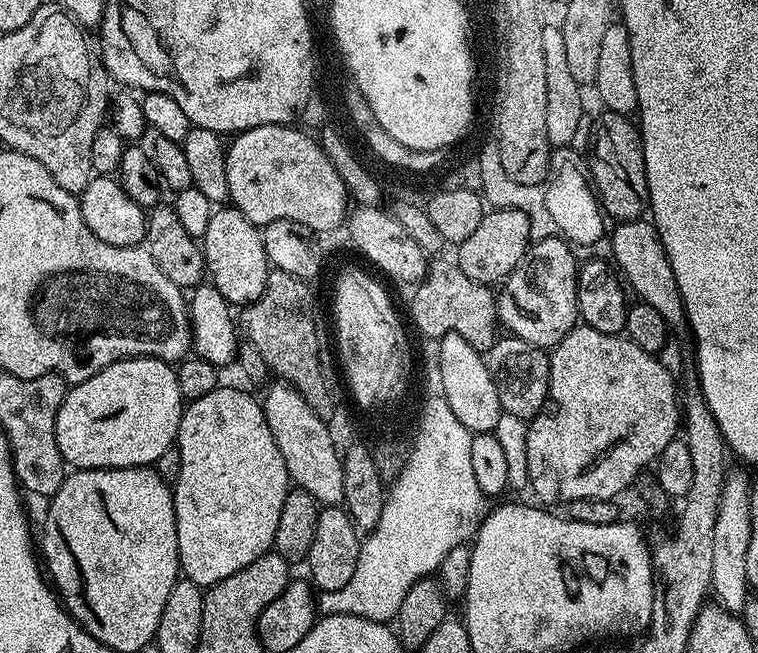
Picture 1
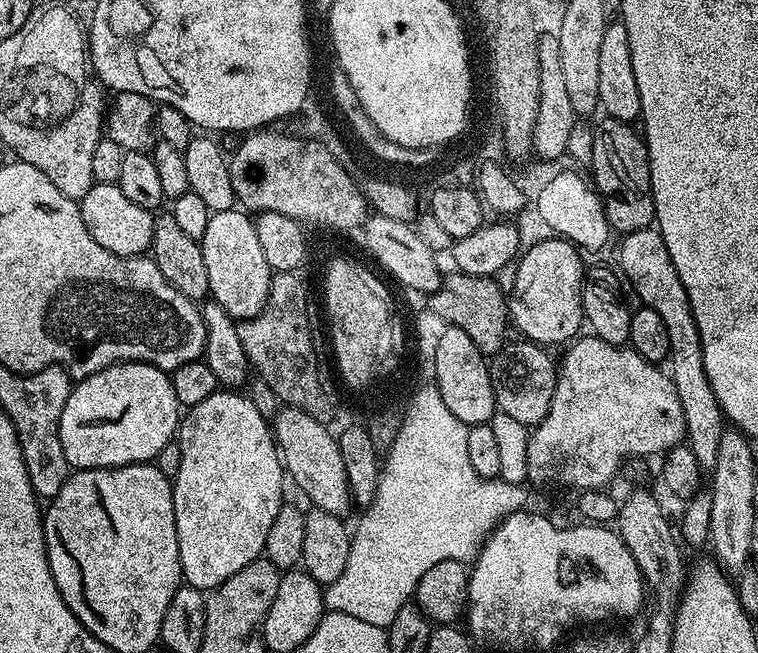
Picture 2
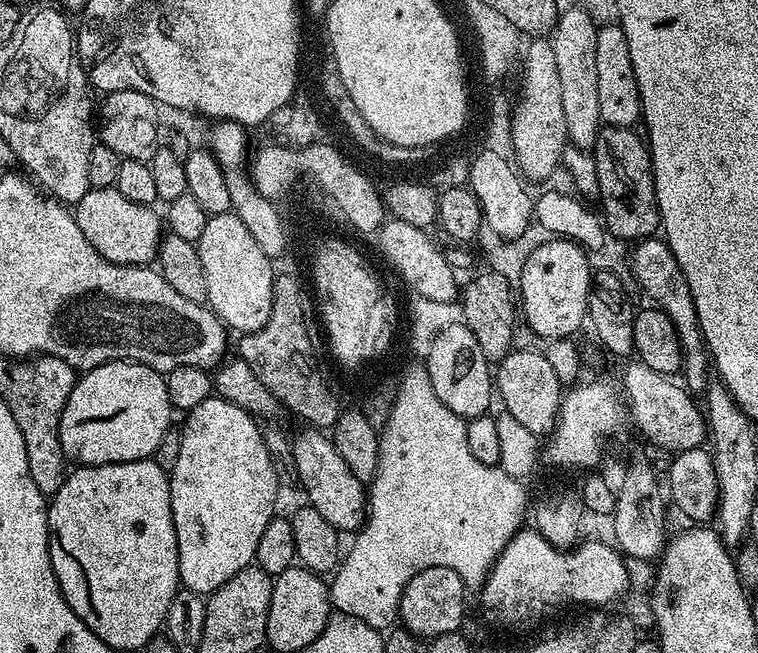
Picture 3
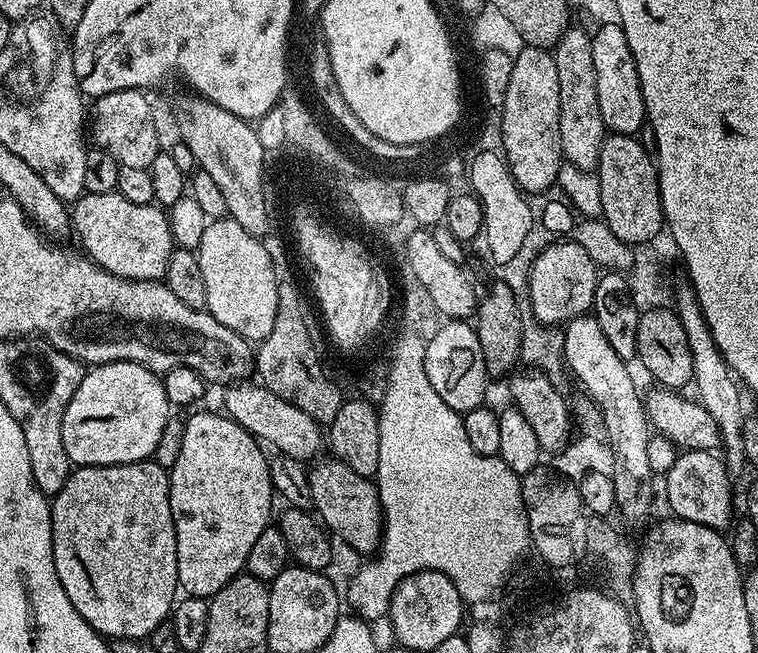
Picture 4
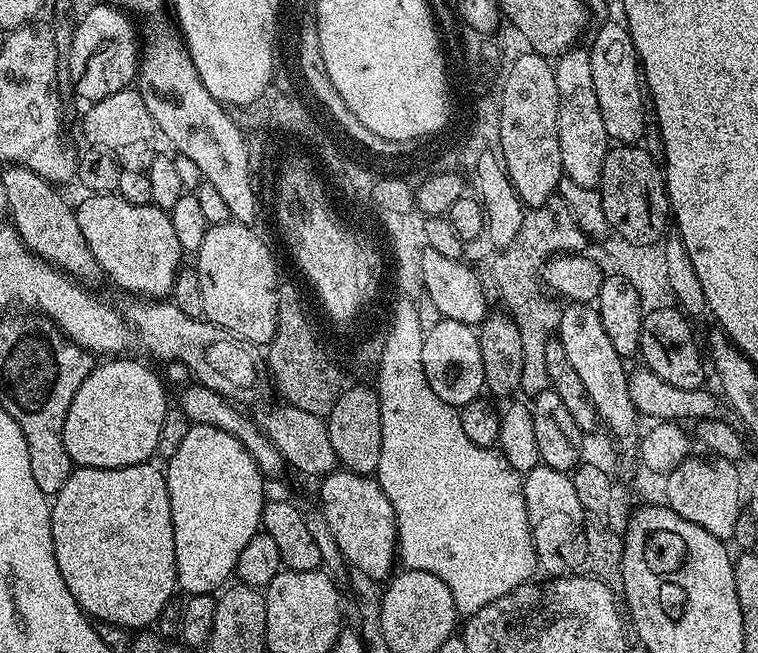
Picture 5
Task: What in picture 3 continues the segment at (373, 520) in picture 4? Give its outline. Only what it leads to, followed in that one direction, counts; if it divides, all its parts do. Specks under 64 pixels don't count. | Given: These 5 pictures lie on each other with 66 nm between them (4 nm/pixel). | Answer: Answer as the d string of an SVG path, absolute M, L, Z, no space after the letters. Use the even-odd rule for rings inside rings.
M304 430L297 436L291 437L291 446L296 467L296 480L298 484L308 491L307 503L330 526L334 526L341 534L355 533L363 525L368 511L368 492L365 481L354 478L350 474L350 466L342 462L342 454L334 447L331 439L320 430Z

